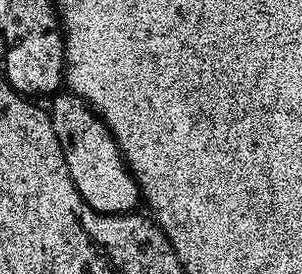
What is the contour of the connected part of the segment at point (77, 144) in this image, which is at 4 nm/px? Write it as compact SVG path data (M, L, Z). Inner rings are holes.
M70 91L60 92L55 99L49 105L53 131L57 131L69 175L81 199L85 199L85 203L89 203L89 207L93 207L98 213L132 212L138 206L135 204L140 204L141 201L139 185L124 161L122 151L117 147L115 136L106 123L91 110L91 106L86 105L79 97L74 97Z

